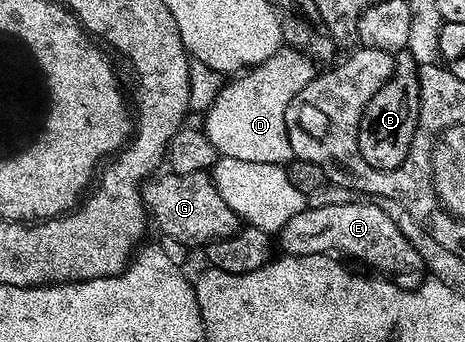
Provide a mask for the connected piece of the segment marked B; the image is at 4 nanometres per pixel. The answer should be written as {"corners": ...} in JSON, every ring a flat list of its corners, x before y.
{"corners":[[405,48,395,55,391,76,383,79,380,87,372,92,362,112,358,128,358,152,362,160,375,170,398,168,406,160,421,122,420,71,414,56]]}

